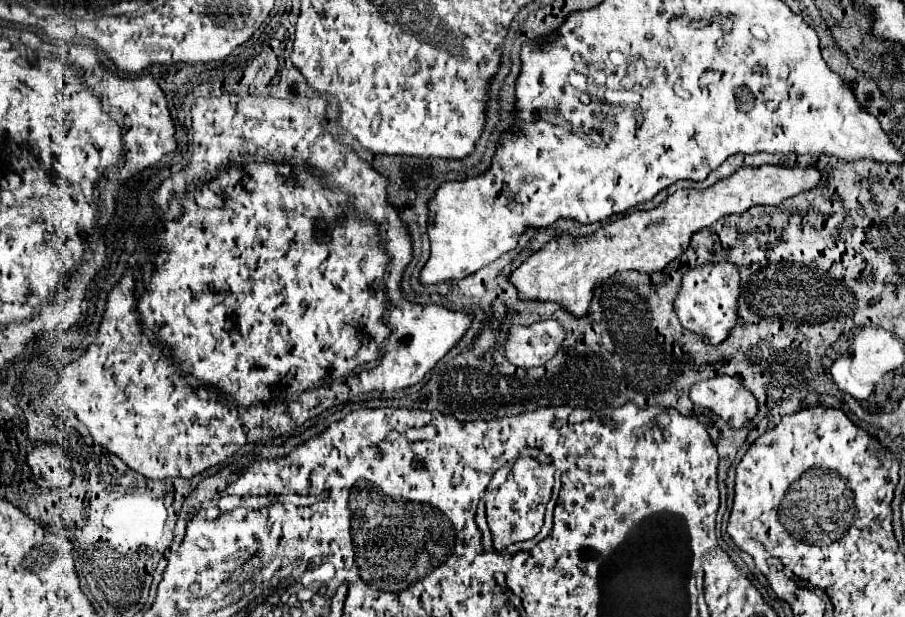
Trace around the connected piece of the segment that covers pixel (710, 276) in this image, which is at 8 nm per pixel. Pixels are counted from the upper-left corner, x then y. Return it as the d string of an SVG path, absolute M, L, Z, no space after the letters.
M731 262L719 264L705 264L699 268L691 268L683 276L681 292L675 300L675 310L681 324L707 338L709 344L721 344L727 338L727 332L735 324L735 310L737 310L737 296L739 296L739 270Z

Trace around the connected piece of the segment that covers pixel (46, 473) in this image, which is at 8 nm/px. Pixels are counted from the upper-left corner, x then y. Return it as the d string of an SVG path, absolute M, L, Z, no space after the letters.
M57 444L35 446L27 456L27 464L33 472L35 484L41 490L57 490L71 486L71 460Z

